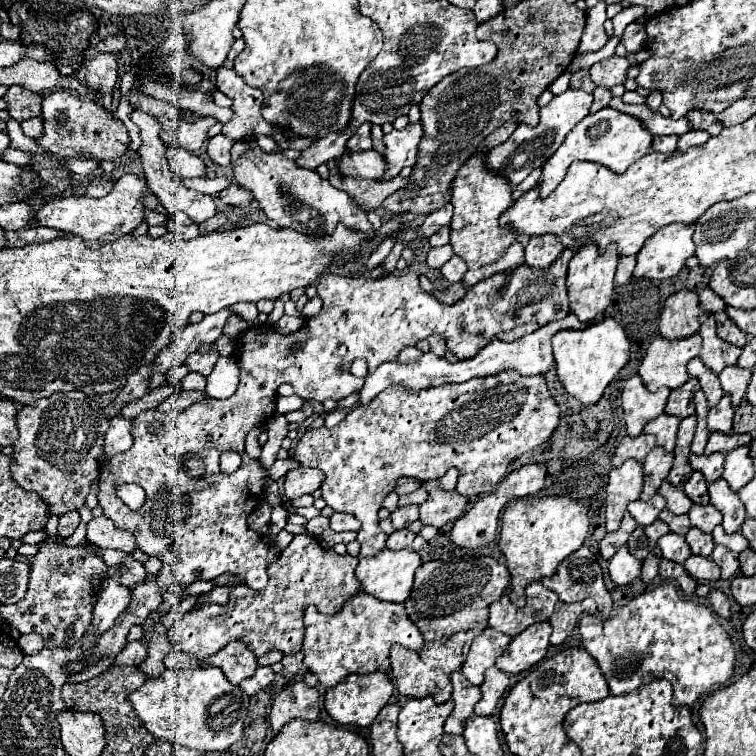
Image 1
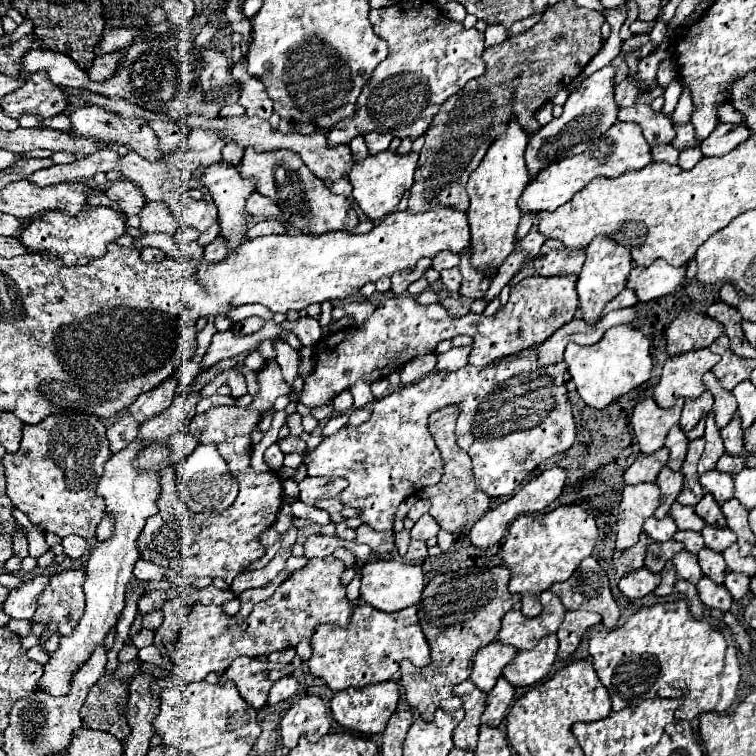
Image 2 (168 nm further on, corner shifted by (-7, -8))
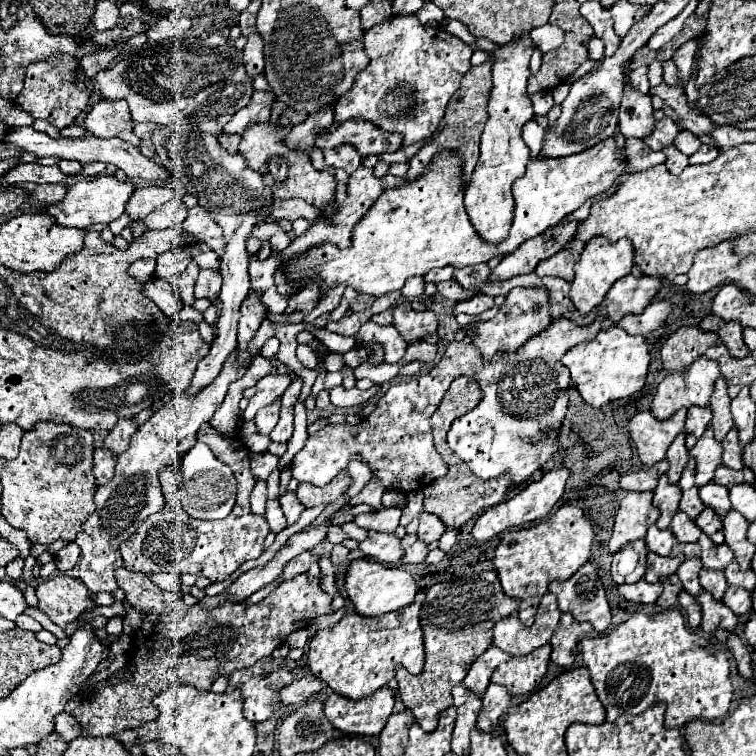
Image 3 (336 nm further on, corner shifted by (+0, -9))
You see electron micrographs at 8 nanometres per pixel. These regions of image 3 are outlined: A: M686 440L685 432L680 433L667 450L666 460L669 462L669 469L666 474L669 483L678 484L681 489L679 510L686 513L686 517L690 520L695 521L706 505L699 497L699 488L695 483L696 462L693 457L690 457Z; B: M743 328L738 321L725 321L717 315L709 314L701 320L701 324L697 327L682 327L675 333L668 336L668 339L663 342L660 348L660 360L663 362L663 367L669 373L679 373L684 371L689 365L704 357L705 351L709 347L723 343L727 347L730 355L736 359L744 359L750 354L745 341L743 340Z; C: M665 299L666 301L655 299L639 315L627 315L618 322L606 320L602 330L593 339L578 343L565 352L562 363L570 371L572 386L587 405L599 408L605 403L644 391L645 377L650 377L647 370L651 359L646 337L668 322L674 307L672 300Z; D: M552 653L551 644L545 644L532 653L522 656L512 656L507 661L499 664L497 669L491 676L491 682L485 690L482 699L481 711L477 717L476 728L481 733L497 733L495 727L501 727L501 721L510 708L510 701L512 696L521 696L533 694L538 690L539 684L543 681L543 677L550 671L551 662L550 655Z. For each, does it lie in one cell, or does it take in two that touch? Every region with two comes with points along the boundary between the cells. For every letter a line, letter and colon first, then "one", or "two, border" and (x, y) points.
A: two, border (690, 457), (682, 469), (678, 483)
B: two, border (698, 325), (703, 330), (713, 331), (720, 341)
C: two, border (602, 329), (612, 324), (617, 324), (630, 334), (641, 334), (645, 337)
D: two, border (491, 682), (500, 684), (512, 695)

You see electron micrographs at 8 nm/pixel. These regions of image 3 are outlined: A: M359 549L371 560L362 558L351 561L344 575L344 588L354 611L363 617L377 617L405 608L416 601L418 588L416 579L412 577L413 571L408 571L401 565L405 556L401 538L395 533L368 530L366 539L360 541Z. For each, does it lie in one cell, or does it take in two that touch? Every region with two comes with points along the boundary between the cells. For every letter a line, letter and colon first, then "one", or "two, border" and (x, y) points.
A: two, border (371, 560), (373, 559), (392, 566), (400, 565)

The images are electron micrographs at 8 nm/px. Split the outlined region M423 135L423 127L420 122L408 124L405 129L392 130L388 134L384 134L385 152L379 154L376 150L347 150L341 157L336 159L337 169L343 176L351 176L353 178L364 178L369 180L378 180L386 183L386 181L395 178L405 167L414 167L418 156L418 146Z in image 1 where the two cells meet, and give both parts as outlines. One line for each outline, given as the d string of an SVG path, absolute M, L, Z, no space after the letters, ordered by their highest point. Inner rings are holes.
M420 122L409 123L403 130L394 129L384 134L386 148L382 156L386 162L386 170L378 177L379 182L386 183L395 178L407 166L414 167L422 135L423 127Z
M347 150L336 159L337 169L343 176L378 180L385 173L386 162L376 150Z

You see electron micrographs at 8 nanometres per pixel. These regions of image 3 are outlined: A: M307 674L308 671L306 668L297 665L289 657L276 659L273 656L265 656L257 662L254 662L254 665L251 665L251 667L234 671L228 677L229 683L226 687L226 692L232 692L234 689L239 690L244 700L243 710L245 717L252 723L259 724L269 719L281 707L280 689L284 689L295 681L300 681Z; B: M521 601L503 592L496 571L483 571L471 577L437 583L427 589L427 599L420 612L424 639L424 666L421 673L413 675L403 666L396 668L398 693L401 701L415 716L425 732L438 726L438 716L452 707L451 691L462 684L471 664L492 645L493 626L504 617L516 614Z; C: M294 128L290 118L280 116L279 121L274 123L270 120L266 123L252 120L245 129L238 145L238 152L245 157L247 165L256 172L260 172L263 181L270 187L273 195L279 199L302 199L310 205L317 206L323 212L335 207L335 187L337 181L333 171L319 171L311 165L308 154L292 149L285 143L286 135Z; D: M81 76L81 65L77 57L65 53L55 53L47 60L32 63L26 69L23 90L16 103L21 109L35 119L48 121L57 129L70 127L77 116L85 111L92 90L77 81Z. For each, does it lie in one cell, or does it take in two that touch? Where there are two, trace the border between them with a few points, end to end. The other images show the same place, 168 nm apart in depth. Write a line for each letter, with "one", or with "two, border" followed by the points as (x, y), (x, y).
A: one
B: one
C: one
D: one

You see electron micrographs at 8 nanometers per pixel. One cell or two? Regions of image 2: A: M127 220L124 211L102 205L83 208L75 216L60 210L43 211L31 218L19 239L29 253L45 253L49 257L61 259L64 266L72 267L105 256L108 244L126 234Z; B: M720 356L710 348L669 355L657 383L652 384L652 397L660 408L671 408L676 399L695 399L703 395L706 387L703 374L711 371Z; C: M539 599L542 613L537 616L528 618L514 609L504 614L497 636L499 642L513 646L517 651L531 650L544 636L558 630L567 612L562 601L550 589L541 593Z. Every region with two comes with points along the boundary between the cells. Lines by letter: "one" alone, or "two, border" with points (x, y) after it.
A: one
B: one
C: one

